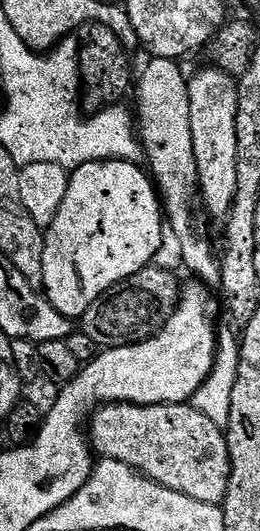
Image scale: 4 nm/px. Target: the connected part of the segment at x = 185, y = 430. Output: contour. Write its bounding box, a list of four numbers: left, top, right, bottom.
[87,404,231,506]

